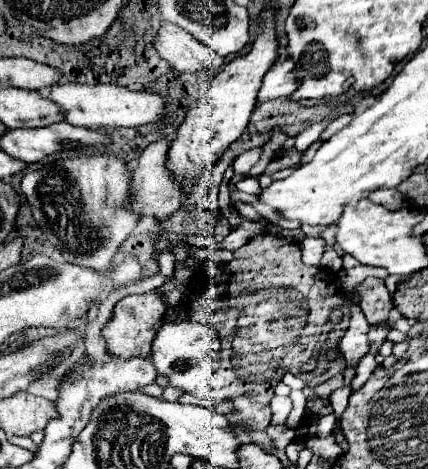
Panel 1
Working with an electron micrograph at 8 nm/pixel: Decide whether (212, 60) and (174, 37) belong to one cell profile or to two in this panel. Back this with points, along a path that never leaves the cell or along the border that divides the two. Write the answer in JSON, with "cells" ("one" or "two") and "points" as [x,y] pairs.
{"cells":"one","points":[[193,47]]}

